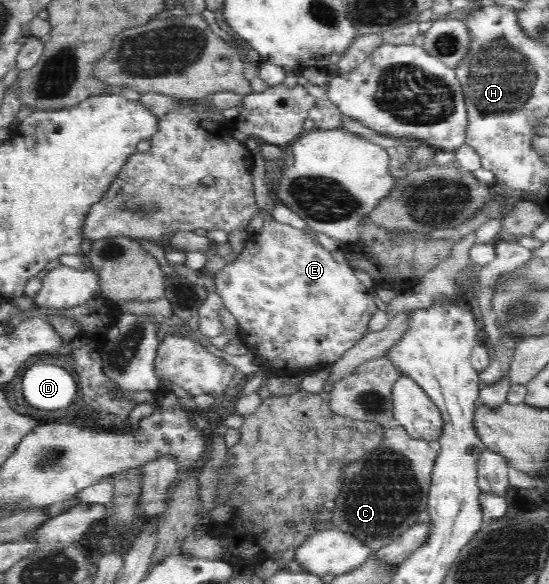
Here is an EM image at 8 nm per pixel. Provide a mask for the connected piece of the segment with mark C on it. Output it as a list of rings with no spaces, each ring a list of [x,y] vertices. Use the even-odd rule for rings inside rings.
[[[400,425],[386,427],[382,441],[379,443],[378,447],[375,447],[376,451],[372,451],[372,455],[370,455],[370,451],[368,451],[368,454],[364,455],[361,460],[358,460],[357,462],[354,462],[344,468],[343,486],[340,495],[334,500],[336,501],[336,503],[334,503],[334,505],[336,505],[336,509],[331,510],[332,515],[334,515],[334,517],[332,517],[332,525],[323,525],[323,527],[329,526],[337,529],[338,531],[343,531],[344,533],[353,535],[356,539],[359,539],[362,543],[364,543],[364,545],[367,545],[372,552],[378,551],[380,547],[390,545],[390,543],[392,543],[394,539],[398,539],[404,531],[410,529],[413,525],[416,525],[418,515],[420,515],[422,511],[426,511],[432,471],[436,457],[438,457],[438,454],[440,453],[440,447],[441,445],[438,441],[424,441],[423,439],[414,439],[413,437],[410,437],[408,432],[406,432],[406,430],[404,430],[404,428]]]

